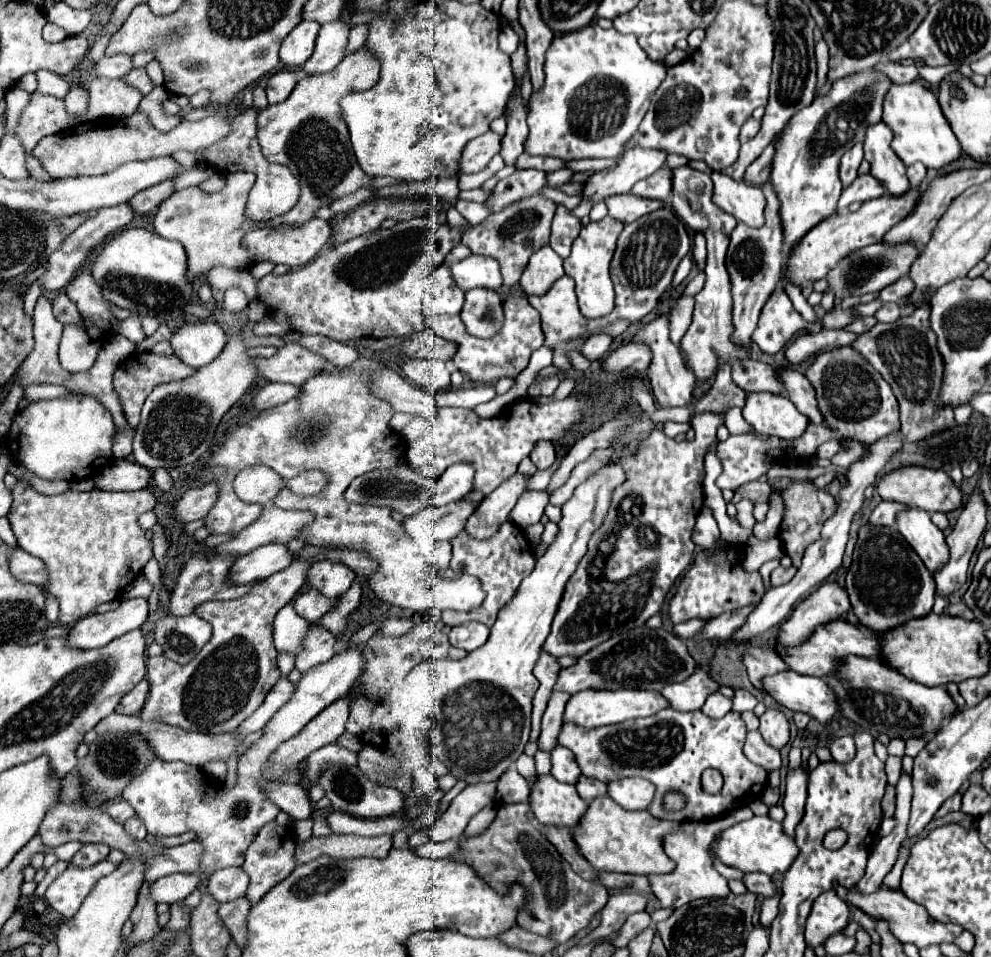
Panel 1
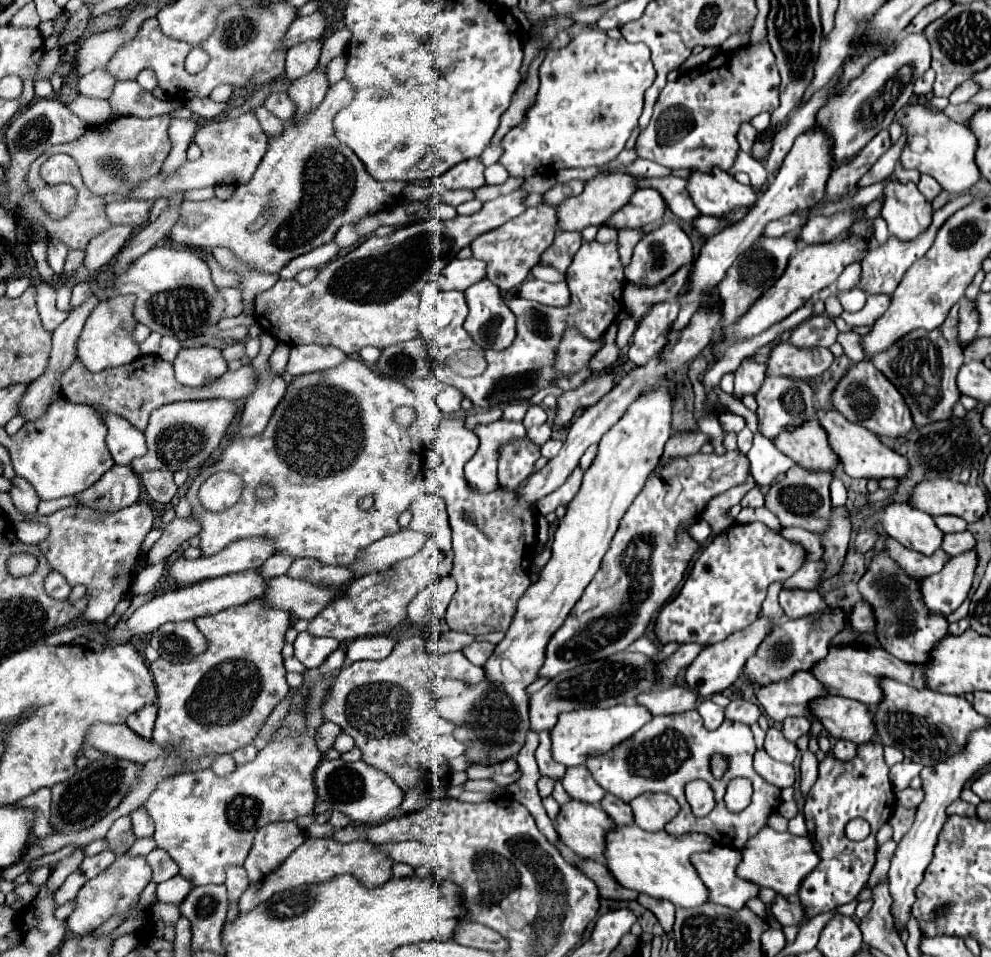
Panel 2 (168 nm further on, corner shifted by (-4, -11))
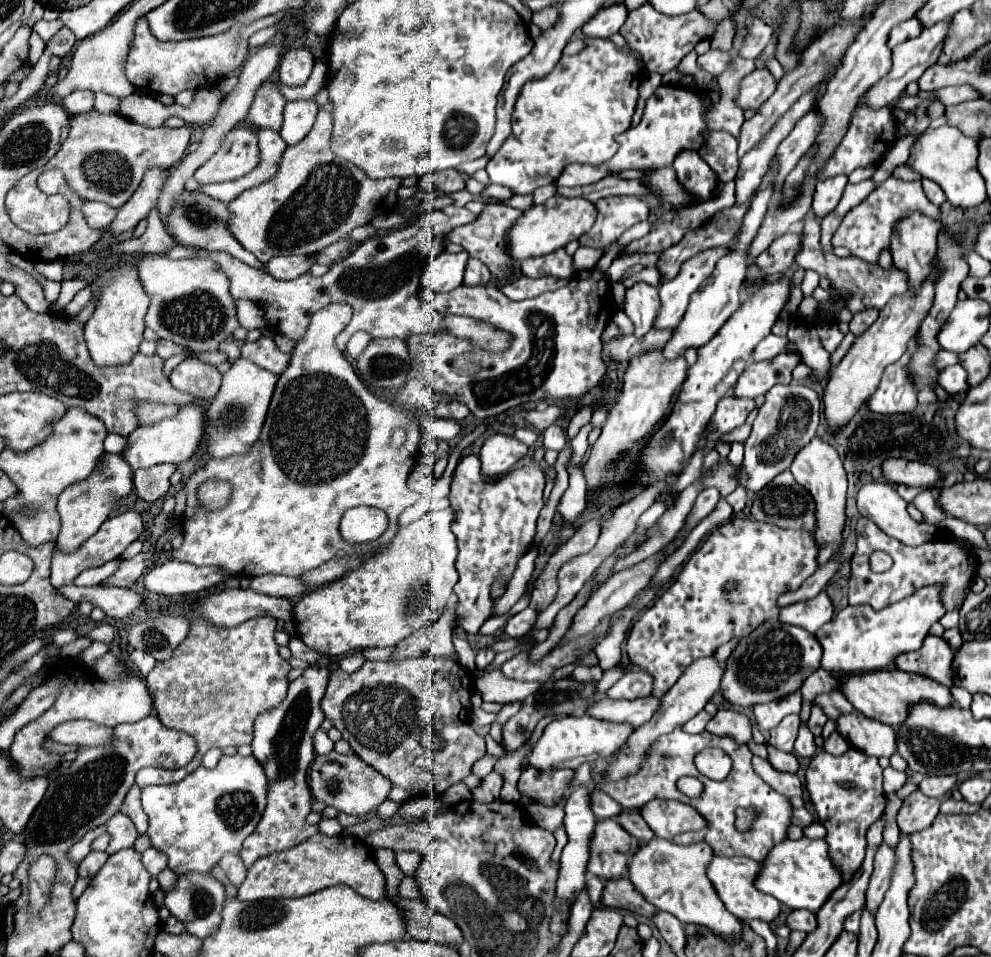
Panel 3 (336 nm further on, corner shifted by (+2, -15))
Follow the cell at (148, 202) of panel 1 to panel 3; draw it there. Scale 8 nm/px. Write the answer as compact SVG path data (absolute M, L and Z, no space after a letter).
M85 202L83 204L83 214L85 220L89 222L91 228L99 228L105 230L117 216L117 210L111 208L109 204L101 204L101 202Z

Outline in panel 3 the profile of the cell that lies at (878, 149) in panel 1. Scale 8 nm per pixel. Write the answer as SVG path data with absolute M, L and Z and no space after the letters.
M913 212L895 224L891 236L893 264L909 274L909 284L921 284L929 276L929 260L937 252L937 236L941 222Z

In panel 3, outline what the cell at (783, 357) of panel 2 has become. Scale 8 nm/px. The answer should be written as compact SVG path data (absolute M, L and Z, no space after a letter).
M781 352L781 356L775 356L773 360L749 362L737 380L735 396L755 398L765 394L773 384L789 384L791 372L799 362L801 356L793 352Z

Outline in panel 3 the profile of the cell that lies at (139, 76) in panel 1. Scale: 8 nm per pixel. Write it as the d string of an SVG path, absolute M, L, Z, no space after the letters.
M105 93L95 94L95 110L97 112L103 112L103 114L109 114L109 112L119 112L120 100Z

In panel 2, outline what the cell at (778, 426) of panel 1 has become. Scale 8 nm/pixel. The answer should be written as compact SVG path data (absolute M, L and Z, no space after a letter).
M817 420L801 424L795 432L783 432L775 440L775 446L805 470L833 474L839 464L839 456L835 456L833 448L829 446L827 432Z

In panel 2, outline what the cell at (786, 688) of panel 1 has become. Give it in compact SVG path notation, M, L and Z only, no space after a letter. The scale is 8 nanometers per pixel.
M827 696L811 704L813 714L833 738L855 744L869 744L875 738L875 722L871 710L851 698Z

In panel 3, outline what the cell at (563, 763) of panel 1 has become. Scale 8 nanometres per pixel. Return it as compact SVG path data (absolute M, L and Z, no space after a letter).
M599 790L591 794L589 804L591 804L591 810L593 810L593 814L597 816L597 820L617 818L617 816L621 814L621 806L619 806L615 800L611 800L605 792L599 792Z

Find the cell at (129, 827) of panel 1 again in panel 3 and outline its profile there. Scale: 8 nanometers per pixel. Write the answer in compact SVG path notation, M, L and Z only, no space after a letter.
M135 784L129 790L129 794L127 794L127 798L125 798L123 806L121 806L121 812L133 820L139 834L145 834L147 832L147 816L145 816L143 808L141 808L141 798L139 796L141 796L141 788L137 788L137 784Z

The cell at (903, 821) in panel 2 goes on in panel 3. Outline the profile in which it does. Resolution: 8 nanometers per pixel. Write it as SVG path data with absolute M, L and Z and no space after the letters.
M915 790L911 796L907 796L903 800L903 806L897 814L897 826L899 832L905 836L911 836L913 832L919 832L923 828L927 828L935 816L939 814L939 800L937 798L929 798L925 794L921 794L919 790Z

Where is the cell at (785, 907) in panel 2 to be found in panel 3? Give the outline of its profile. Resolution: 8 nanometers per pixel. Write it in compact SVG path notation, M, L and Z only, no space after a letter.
M793 910L787 916L787 926L791 930L801 930L801 932L811 932L813 928L817 928L817 920L813 912L805 912L805 910Z

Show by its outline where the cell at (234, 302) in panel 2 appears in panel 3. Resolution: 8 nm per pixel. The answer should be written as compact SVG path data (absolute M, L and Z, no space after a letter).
M237 300L237 320L243 328L265 328L265 320L261 316L261 310L257 308L257 304L249 302L249 300Z

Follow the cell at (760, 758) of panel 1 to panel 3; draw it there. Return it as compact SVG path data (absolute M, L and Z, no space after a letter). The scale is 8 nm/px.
M753 756L753 770L763 778L765 784L769 784L775 792L791 798L791 796L801 796L803 786L795 774L789 772L777 772L765 758Z

